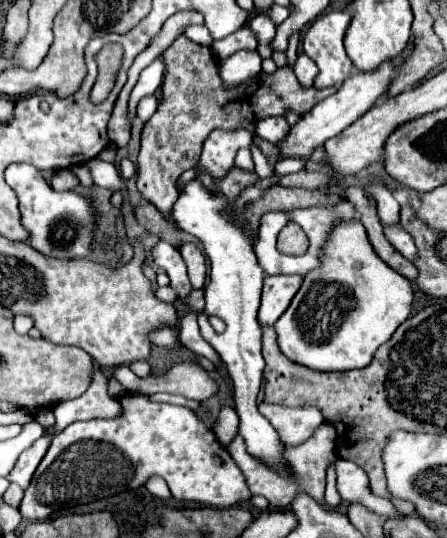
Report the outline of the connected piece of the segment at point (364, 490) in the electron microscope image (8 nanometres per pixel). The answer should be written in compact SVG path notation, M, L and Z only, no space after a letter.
M337 460L335 470L337 470L337 490L345 502L363 502L363 506L367 506L369 510L373 510L381 516L387 516L387 518L403 516L395 510L395 506L391 506L389 500L375 498L371 494L367 474L355 462Z

